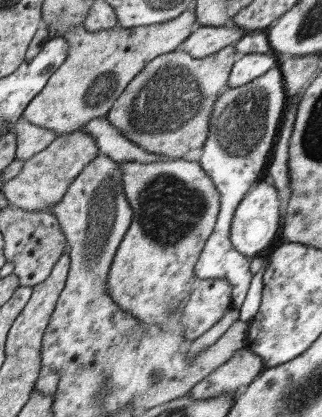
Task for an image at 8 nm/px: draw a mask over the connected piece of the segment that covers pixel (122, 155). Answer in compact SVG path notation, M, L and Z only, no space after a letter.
M105 117L89 120L80 130L95 140L100 155L111 158L114 162L150 164L171 161L170 158L157 156L153 152L148 152L143 147L134 144L119 129L114 128L109 123L109 119L105 119Z

